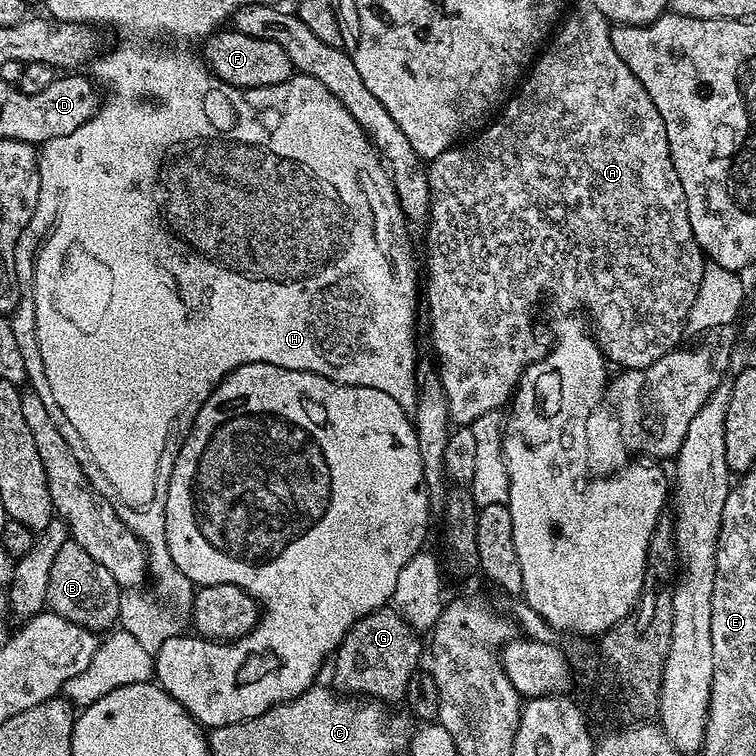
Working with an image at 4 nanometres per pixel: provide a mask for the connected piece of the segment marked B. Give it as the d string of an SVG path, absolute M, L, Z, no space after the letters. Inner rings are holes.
M71 543L64 544L62 550L58 550L48 579L46 606L49 611L75 625L95 632L106 632L119 621L122 595L120 584L110 570L91 558L86 550Z

